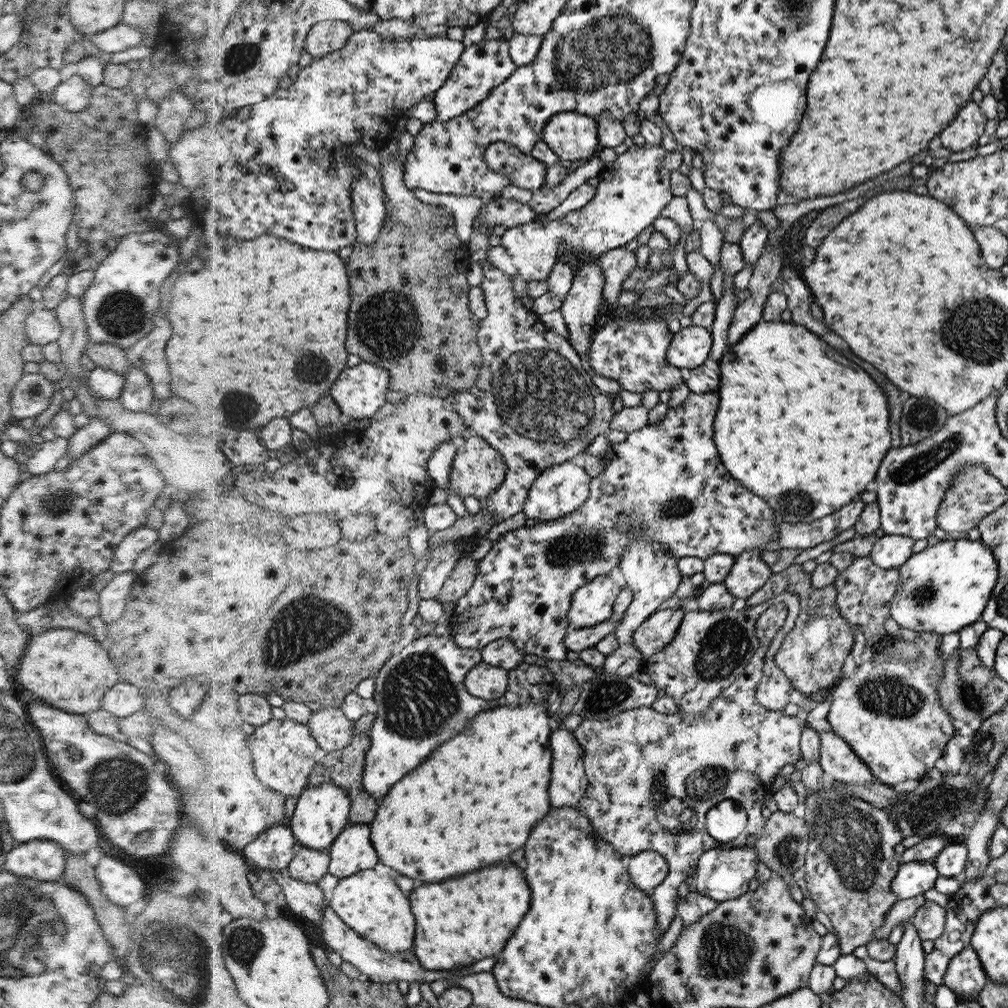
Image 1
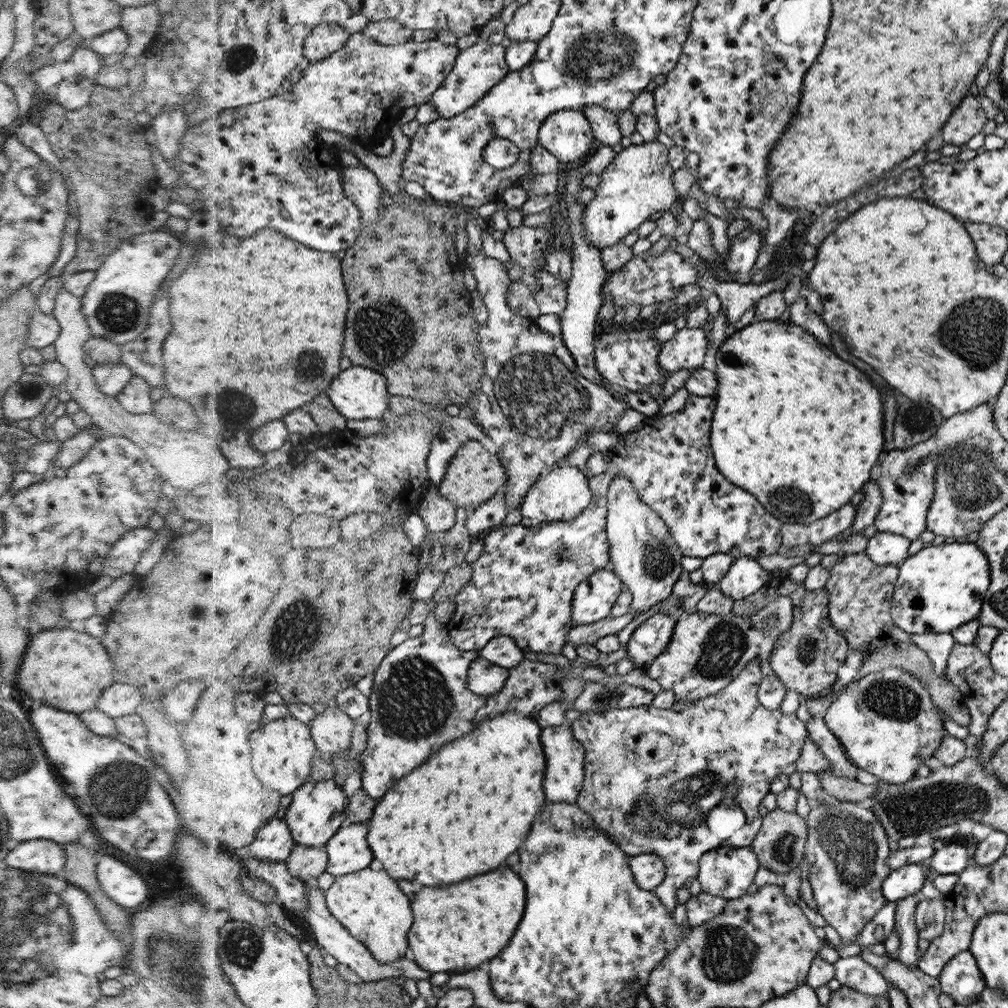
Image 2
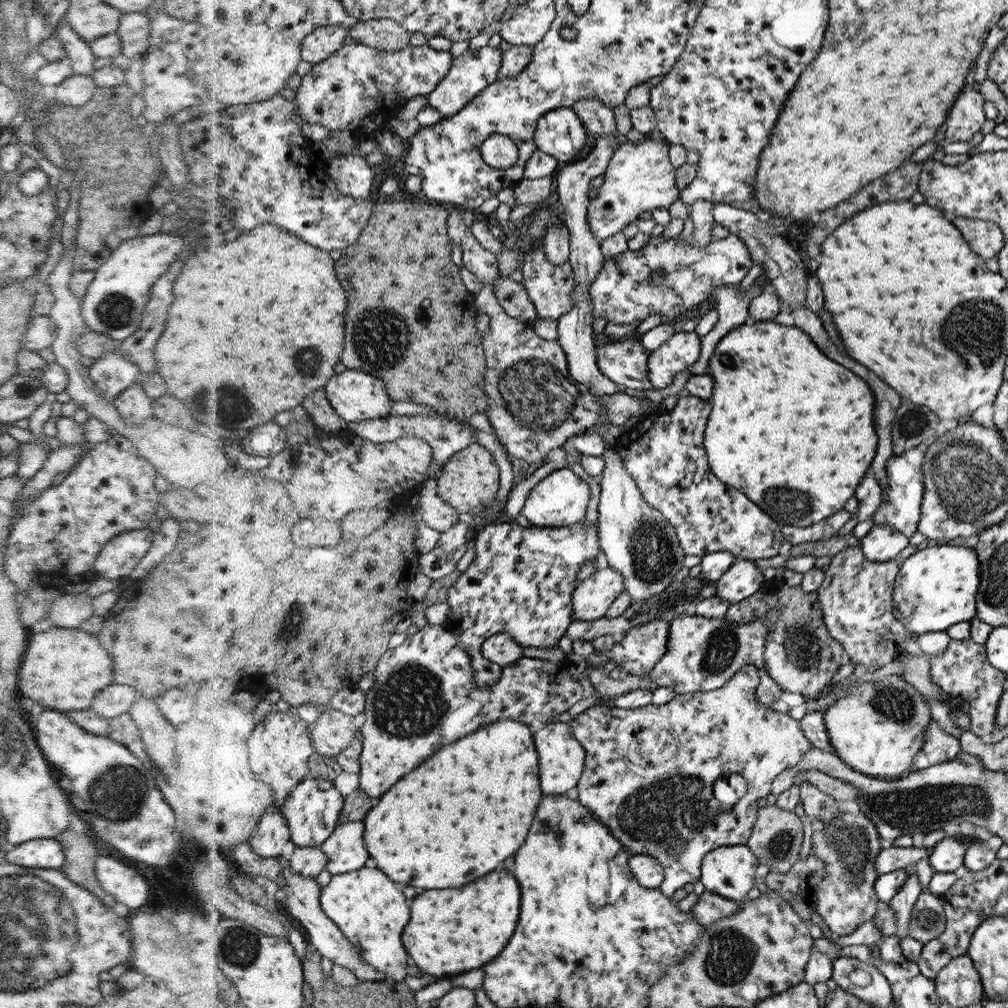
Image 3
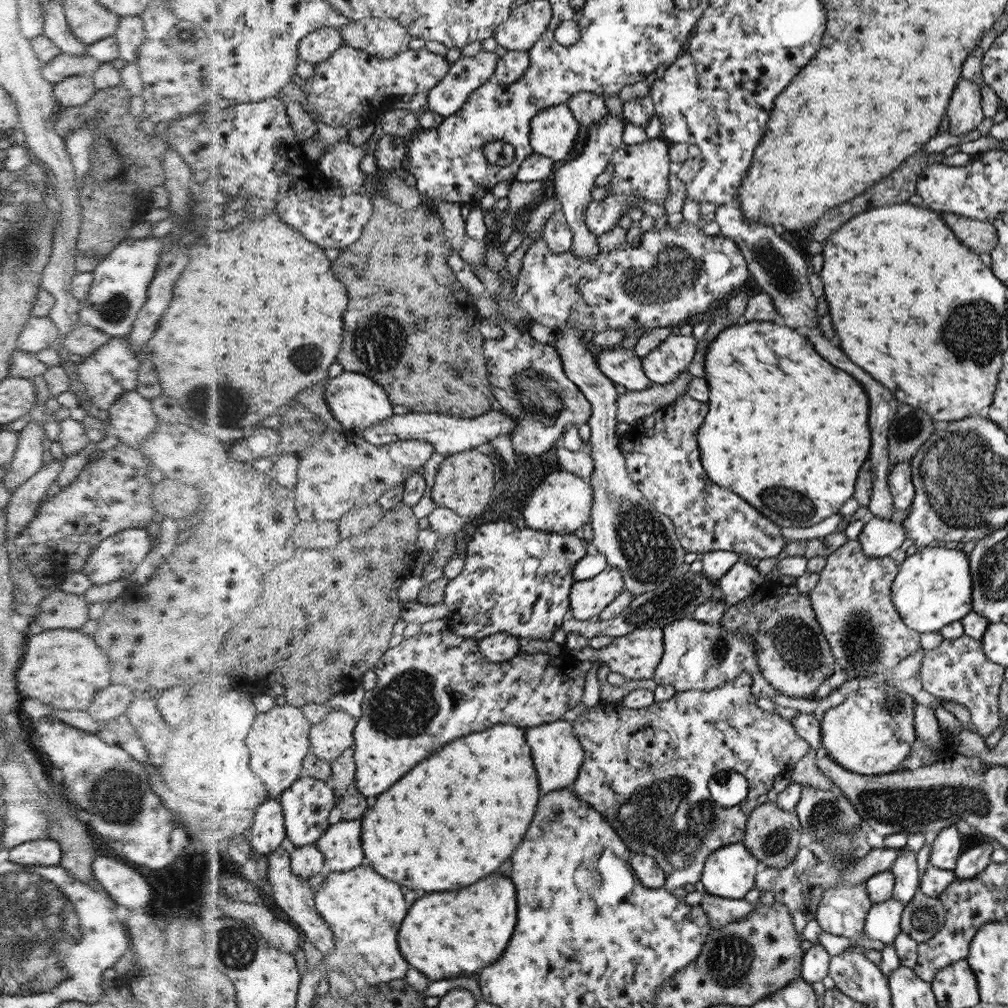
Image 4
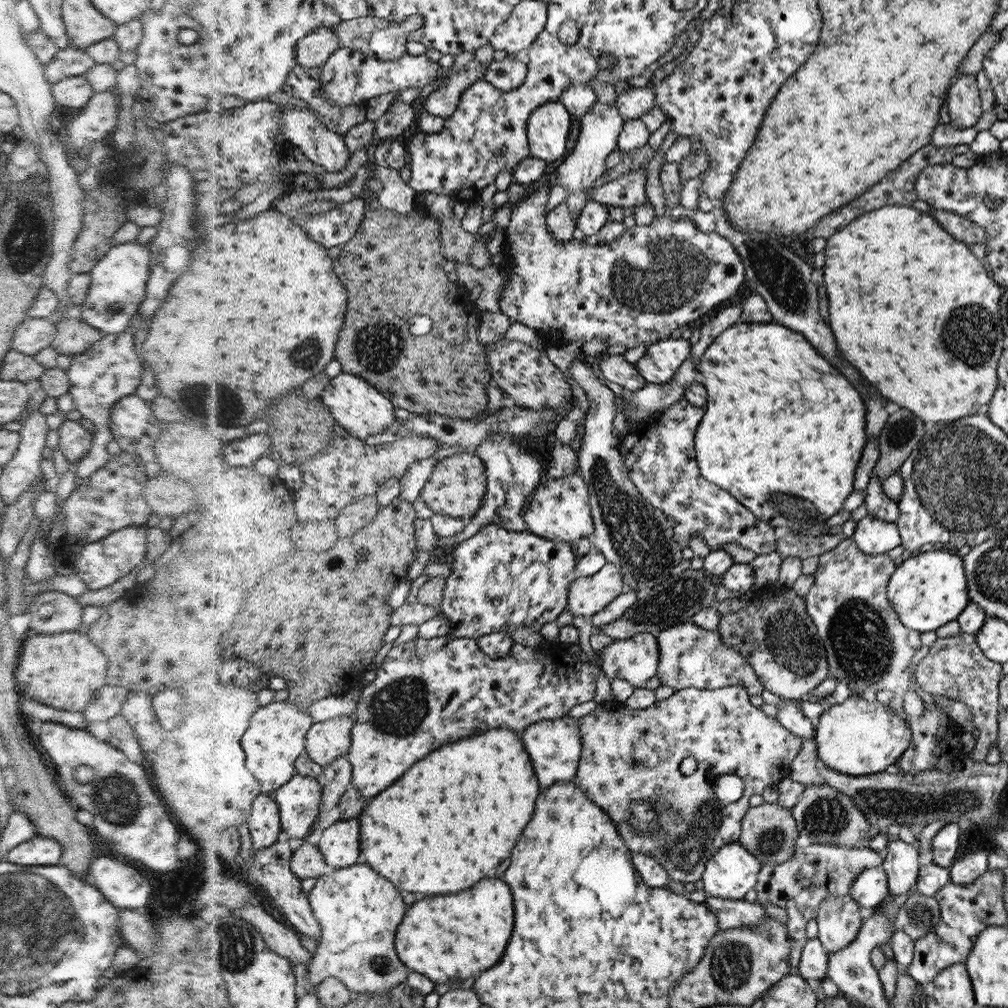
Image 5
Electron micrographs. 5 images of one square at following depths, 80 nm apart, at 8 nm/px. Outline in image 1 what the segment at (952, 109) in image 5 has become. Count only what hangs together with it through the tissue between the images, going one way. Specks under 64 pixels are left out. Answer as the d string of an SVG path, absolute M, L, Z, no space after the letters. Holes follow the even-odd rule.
M970 100L959 110L955 120L940 134L937 145L960 152L975 146L978 137L985 132L986 116L980 106Z

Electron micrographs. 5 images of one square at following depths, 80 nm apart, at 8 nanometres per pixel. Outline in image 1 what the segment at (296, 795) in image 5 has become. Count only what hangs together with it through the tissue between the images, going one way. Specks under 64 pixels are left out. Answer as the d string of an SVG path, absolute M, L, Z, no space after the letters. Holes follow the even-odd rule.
M335 782L308 786L299 798L290 824L300 842L300 847L330 850L337 838L351 826L352 807L353 800L350 799L349 791Z

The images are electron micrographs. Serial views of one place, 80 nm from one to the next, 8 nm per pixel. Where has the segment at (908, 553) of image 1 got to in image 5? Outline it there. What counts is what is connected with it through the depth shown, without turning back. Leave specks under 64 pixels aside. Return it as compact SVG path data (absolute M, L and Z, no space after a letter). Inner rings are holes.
M870 515L856 523L853 538L859 549L868 554L888 553L902 544L897 523L884 522Z

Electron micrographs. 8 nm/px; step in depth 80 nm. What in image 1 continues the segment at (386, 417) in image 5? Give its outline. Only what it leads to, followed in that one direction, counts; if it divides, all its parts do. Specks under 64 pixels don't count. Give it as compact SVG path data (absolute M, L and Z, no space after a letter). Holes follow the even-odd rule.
M363 361L348 367L333 388L332 396L345 415L354 419L376 417L388 404L392 372Z

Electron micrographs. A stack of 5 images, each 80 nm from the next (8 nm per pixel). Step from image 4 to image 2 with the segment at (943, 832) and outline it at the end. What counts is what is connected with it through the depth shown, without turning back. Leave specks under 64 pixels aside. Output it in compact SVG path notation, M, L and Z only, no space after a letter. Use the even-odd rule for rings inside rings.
M960 841L946 843L940 850L936 850L927 864L934 873L959 875L969 866L969 862L969 846Z

